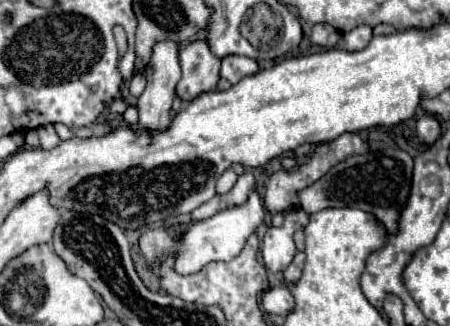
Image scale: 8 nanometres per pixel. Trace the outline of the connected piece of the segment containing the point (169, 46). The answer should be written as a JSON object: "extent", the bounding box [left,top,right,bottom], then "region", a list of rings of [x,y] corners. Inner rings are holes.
{"extent":[137,41,181,129],"region":[[[157,41],[153,47],[153,55],[149,65],[145,67],[147,87],[137,99],[139,109],[139,127],[143,129],[165,129],[171,121],[171,103],[175,97],[175,85],[181,79],[181,65],[179,65],[179,45],[175,41]]]}

